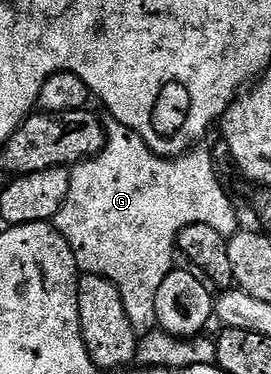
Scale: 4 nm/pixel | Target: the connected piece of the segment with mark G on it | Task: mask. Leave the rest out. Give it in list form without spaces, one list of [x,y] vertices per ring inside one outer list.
[[[115,120],[107,123],[108,143],[104,146],[104,151],[100,154],[93,154],[92,157],[76,163],[70,170],[70,192],[66,192],[66,200],[62,208],[56,213],[54,225],[56,230],[70,244],[70,248],[76,257],[76,269],[84,274],[97,274],[106,280],[110,280],[118,288],[122,296],[122,304],[126,304],[126,316],[130,316],[130,324],[134,328],[136,335],[142,335],[150,332],[156,326],[156,309],[154,300],[158,296],[158,287],[162,285],[162,280],[174,268],[172,262],[172,253],[175,255],[178,250],[178,239],[180,234],[190,224],[210,224],[210,228],[222,232],[225,236],[231,236],[237,233],[236,210],[232,207],[232,202],[228,199],[228,194],[224,191],[224,186],[220,183],[220,178],[216,175],[216,166],[212,163],[212,154],[204,147],[204,144],[195,145],[190,150],[185,150],[183,154],[174,158],[162,158],[149,148],[130,128],[126,128],[121,122]]]

